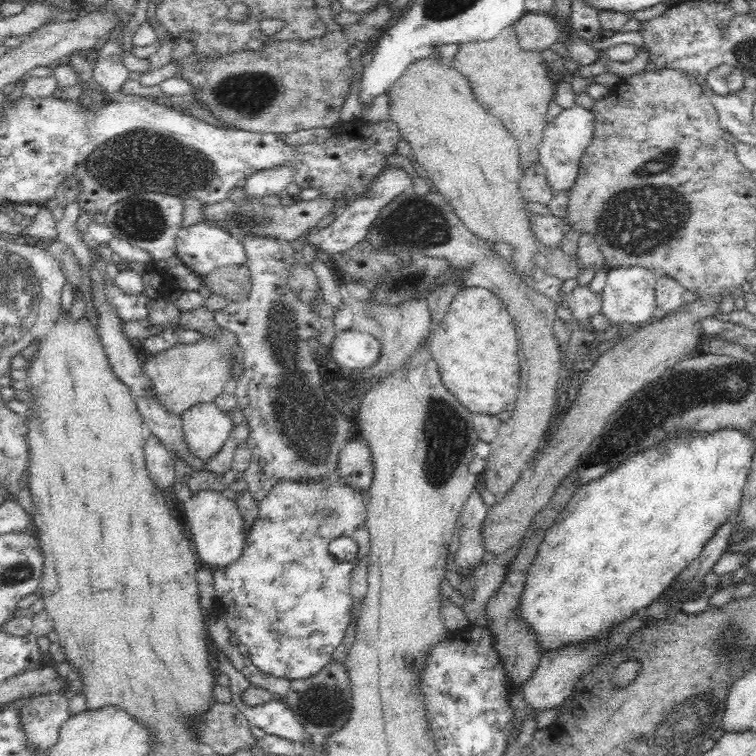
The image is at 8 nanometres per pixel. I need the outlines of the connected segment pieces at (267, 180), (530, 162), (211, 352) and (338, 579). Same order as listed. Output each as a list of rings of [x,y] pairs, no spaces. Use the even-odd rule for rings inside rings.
[[[290,167],[262,170],[250,176],[241,188],[247,196],[272,196],[282,192],[290,184],[294,184],[294,169]]]
[[[516,26],[504,28],[492,40],[475,41],[459,46],[458,54],[449,62],[472,87],[473,96],[488,115],[496,117],[516,139],[520,171],[526,172],[539,160],[538,145],[545,127],[546,114],[555,98],[555,84],[542,66],[540,53],[522,51],[518,45]]]
[[[220,328],[210,338],[200,338],[192,344],[176,343],[174,346],[150,354],[141,364],[149,380],[155,399],[170,413],[182,416],[186,410],[200,402],[212,402],[222,392],[227,380],[236,378],[232,373],[232,349],[238,345],[233,332]]]
[[[341,478],[336,484],[329,484],[329,480],[314,480],[306,484],[280,480],[257,505],[258,517],[246,536],[242,556],[232,564],[212,569],[215,607],[218,615],[227,622],[230,632],[234,632],[239,642],[248,647],[249,660],[262,672],[290,681],[310,678],[332,660],[332,654],[342,642],[352,620],[352,610],[357,603],[350,593],[352,570],[370,551],[370,536],[365,526],[366,498],[359,490],[346,486]],[[340,537],[350,537],[358,543],[356,559],[338,562],[330,555],[330,542]]]

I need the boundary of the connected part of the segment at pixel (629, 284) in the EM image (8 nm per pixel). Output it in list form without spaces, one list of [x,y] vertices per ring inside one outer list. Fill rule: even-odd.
[[[641,266],[628,268],[611,267],[607,272],[606,285],[601,295],[601,314],[611,324],[631,329],[637,325],[645,325],[654,319],[658,313],[655,301],[655,282],[657,277]]]

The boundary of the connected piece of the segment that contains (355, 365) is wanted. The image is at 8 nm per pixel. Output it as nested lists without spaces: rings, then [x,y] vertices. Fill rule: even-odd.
[[[355,329],[338,331],[328,349],[328,362],[346,371],[360,371],[372,366],[381,355],[378,340]]]

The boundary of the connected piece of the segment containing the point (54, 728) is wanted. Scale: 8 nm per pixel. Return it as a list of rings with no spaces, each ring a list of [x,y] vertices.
[[[62,692],[32,695],[18,710],[19,726],[31,750],[48,752],[56,744],[60,727],[71,716],[68,701],[68,695]]]

